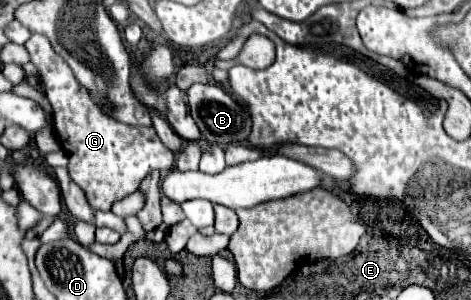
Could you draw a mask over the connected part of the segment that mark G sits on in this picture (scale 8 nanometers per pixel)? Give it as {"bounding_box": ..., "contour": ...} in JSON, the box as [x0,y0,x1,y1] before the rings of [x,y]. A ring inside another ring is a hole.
{"bounding_box":[26,35,174,211],"contour":[[[32,35],[26,41],[26,49],[30,53],[30,61],[38,69],[38,79],[44,83],[44,93],[52,105],[52,125],[58,133],[60,147],[70,159],[68,173],[72,181],[84,189],[94,209],[110,211],[116,201],[134,193],[152,169],[165,172],[174,166],[174,154],[162,145],[154,127],[130,127],[108,117],[74,81],[72,69],[52,49],[44,35]]]}

